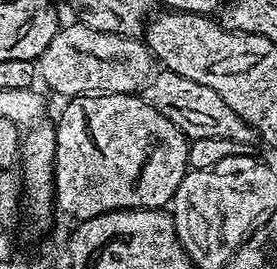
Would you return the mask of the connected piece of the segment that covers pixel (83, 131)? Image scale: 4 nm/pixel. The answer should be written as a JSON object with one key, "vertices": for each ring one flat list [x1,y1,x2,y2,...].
{"vertices":[[85,94,82,98,72,98,65,103,62,115,56,119,56,156,55,156,55,188,54,201,57,209,62,209,68,217,73,220,85,220,95,218,101,214,107,214,113,210,157,210,166,208,174,201,176,188,180,188,180,180,184,180,188,169,188,148,190,142,185,134,172,124,172,120,167,120,165,116,160,116,152,104,145,102,138,94]]}

